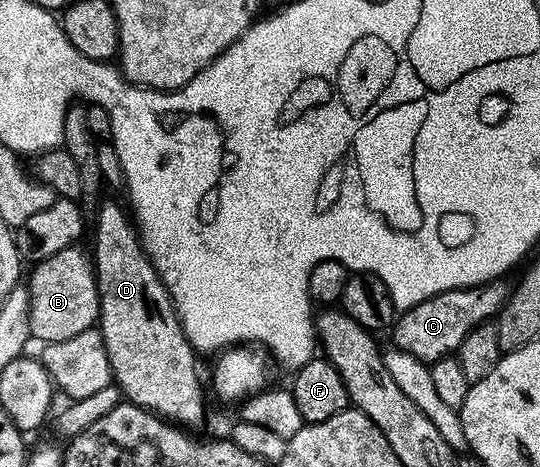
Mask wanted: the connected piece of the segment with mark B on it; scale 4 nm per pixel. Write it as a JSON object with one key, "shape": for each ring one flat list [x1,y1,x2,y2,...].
{"shape":[[82,246,65,248,52,258,39,260,30,276,30,335,43,345,76,338,98,323,98,279,94,277,91,253]]}

